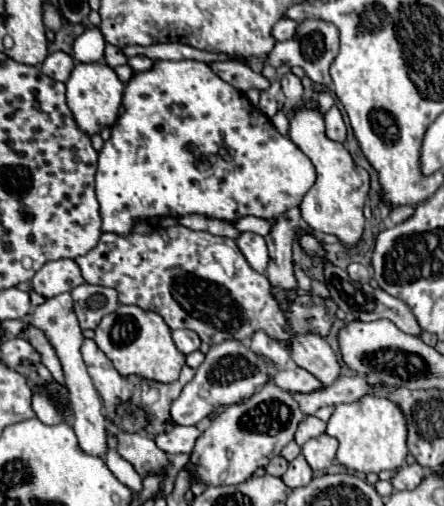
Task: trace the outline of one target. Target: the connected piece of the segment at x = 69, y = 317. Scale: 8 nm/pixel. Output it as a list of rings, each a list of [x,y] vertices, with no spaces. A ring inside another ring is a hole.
[[[60,293],[56,297],[50,297],[44,305],[34,307],[34,311],[28,315],[28,321],[32,325],[36,325],[38,329],[44,329],[44,333],[48,335],[52,347],[58,353],[58,359],[62,363],[64,375],[66,375],[66,387],[70,393],[70,403],[72,403],[72,411],[74,411],[74,421],[72,421],[72,429],[76,433],[78,445],[82,447],[82,451],[86,451],[86,455],[96,455],[102,457],[108,451],[108,433],[106,433],[106,421],[102,415],[102,403],[100,397],[96,393],[96,387],[86,371],[86,365],[82,361],[80,355],[80,345],[84,341],[82,331],[78,327],[76,315],[72,313],[72,297],[70,293]]]

